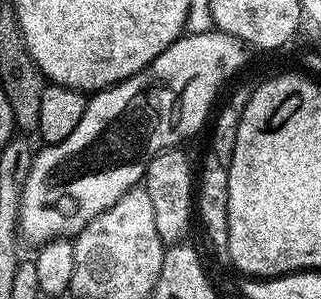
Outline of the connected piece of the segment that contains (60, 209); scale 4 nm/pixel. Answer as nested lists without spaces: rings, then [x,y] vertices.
[[[190,33],[175,39],[164,52],[156,55],[151,65],[136,75],[109,85],[107,89],[97,90],[87,100],[84,119],[80,119],[76,131],[72,131],[68,139],[39,148],[40,151],[34,153],[28,179],[22,185],[18,211],[21,240],[41,247],[47,241],[70,239],[88,227],[96,215],[108,211],[108,207],[112,207],[120,195],[135,188],[145,178],[148,163],[152,163],[157,153],[186,143],[182,141],[188,140],[205,123],[206,116],[208,121],[222,84],[245,63],[245,51],[243,42],[227,33]]]

